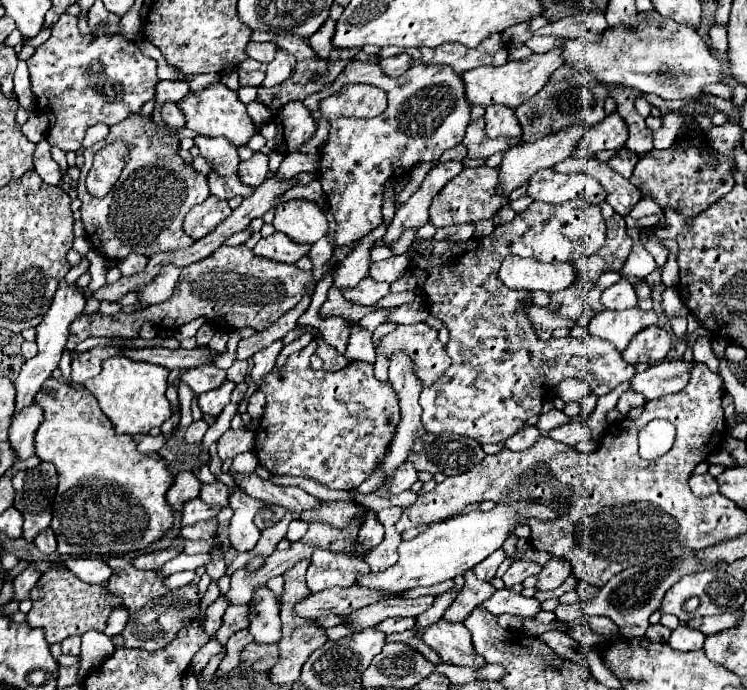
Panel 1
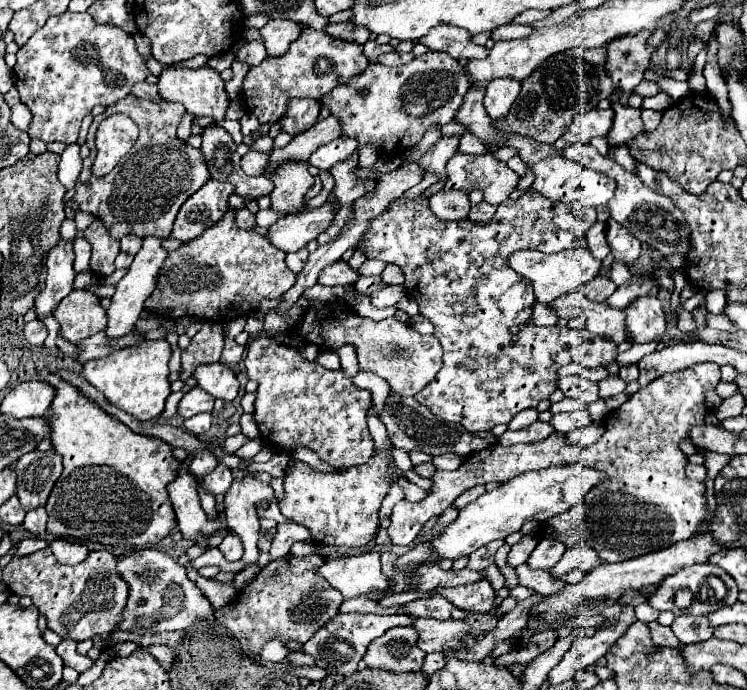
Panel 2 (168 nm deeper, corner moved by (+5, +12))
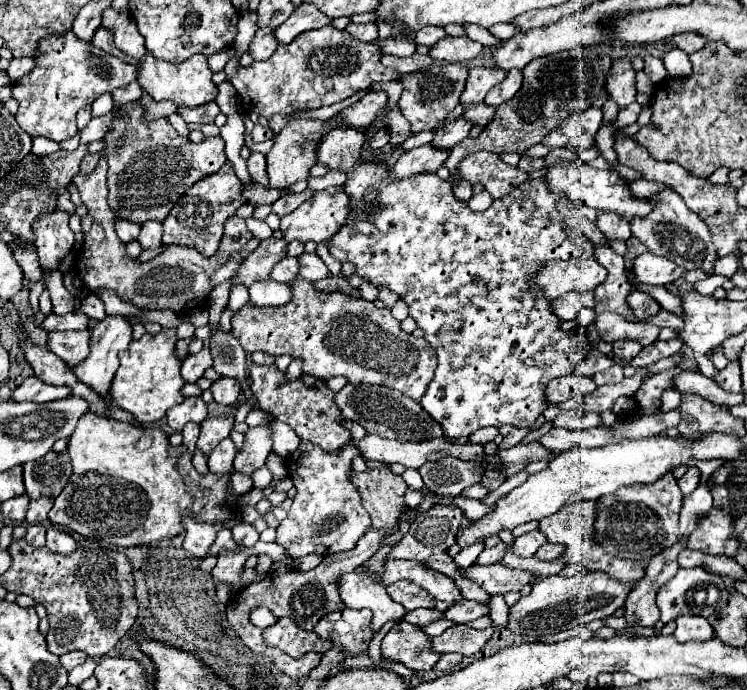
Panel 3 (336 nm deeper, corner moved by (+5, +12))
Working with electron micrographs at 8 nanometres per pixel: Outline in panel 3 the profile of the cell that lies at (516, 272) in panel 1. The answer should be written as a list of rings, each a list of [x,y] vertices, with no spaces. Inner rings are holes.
[[[572,258],[568,262],[548,262],[534,274],[534,284],[548,300],[560,298],[566,292],[594,290],[606,280],[606,270],[596,258]]]

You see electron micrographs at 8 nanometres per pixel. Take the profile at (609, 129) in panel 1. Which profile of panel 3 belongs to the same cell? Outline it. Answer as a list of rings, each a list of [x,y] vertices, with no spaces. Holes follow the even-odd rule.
[[[586,108],[578,114],[568,116],[562,124],[552,128],[548,136],[544,136],[544,144],[570,150],[588,150],[594,146],[594,136],[602,126],[602,110],[600,108]]]

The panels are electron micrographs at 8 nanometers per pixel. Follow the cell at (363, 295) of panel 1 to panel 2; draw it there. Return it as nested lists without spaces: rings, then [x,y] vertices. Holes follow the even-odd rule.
[[[334,262],[330,266],[326,266],[322,272],[320,272],[320,278],[318,282],[322,286],[350,286],[350,284],[356,284],[360,278],[360,272],[350,268],[346,262]]]

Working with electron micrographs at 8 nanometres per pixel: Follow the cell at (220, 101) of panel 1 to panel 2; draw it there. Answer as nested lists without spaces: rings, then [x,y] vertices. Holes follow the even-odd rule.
[[[168,68],[158,76],[158,92],[164,100],[168,102],[180,102],[192,116],[208,116],[212,122],[220,122],[226,116],[226,110],[230,106],[230,98],[224,90],[224,80],[220,74],[212,68],[198,68],[198,70],[188,70],[188,68]]]

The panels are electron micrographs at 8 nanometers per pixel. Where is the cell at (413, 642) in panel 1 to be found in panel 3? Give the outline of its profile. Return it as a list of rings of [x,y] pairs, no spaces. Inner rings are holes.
[[[454,624],[452,628],[448,628],[442,636],[436,636],[432,638],[432,648],[440,654],[446,654],[446,652],[458,652],[458,654],[464,654],[464,656],[474,656],[478,654],[484,644],[492,638],[492,628],[486,628],[486,630],[474,630],[466,624],[458,626]]]

